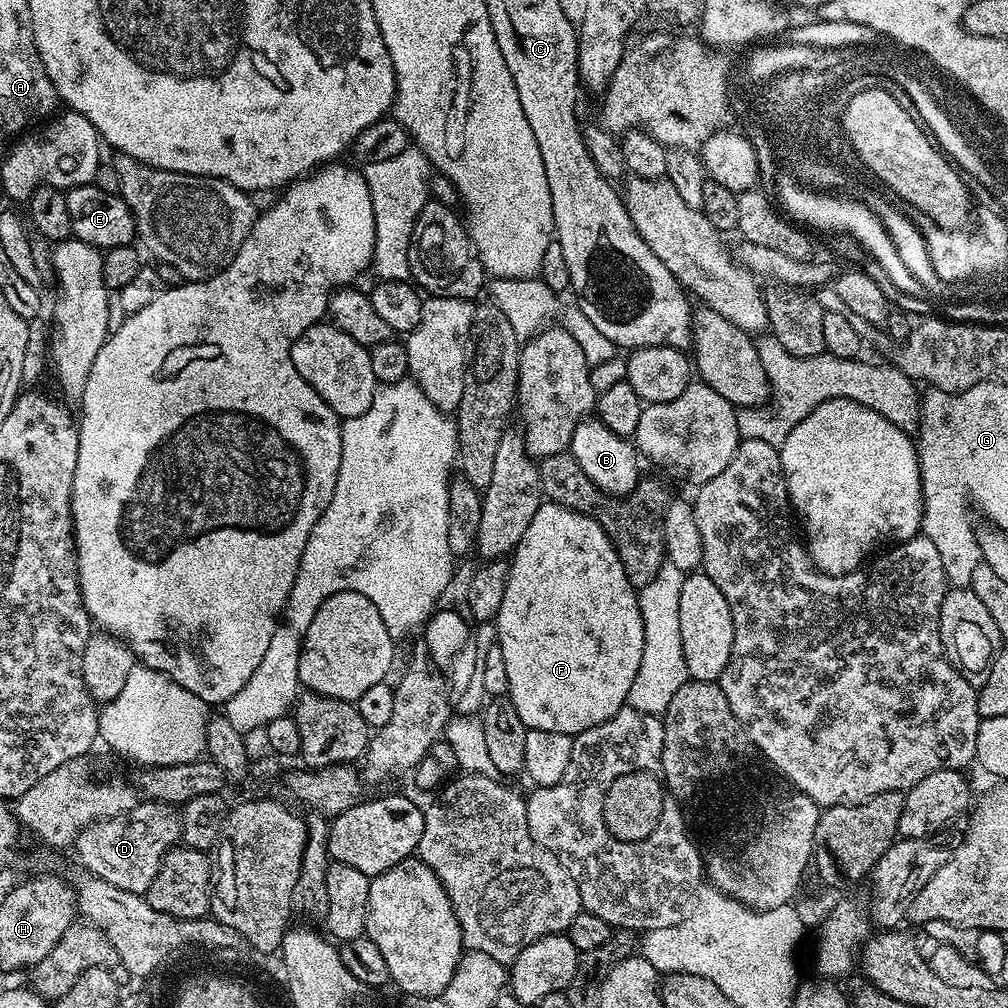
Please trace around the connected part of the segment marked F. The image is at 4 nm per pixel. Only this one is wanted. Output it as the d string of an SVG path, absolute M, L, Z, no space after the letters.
M551 502L541 503L539 510L530 518L530 526L526 526L526 534L518 542L516 551L510 557L508 581L506 582L506 598L502 598L502 610L498 610L494 621L496 639L502 648L502 656L506 658L506 678L508 679L507 695L514 702L514 710L518 710L518 718L529 728L561 732L573 738L588 728L606 722L620 708L625 707L630 686L634 686L634 674L638 674L638 666L642 662L642 646L644 631L642 630L642 614L640 613L640 597L637 589L626 578L626 570L610 542L610 538L590 517L569 508L563 508Z

